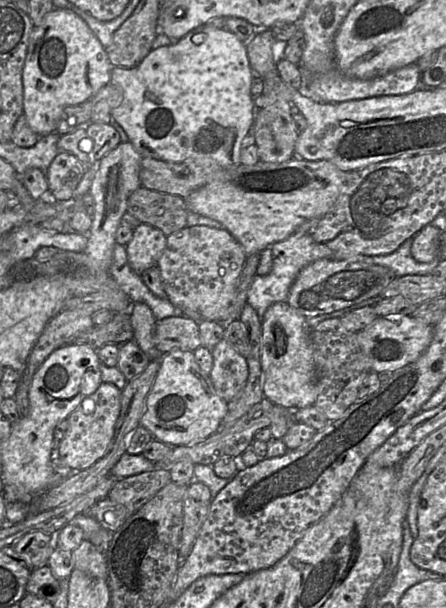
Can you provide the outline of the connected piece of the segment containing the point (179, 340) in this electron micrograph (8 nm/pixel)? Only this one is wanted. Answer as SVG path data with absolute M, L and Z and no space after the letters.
M185 315L157 320L154 342L162 354L176 349L194 352L202 346L199 322Z

